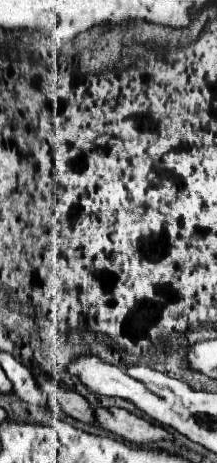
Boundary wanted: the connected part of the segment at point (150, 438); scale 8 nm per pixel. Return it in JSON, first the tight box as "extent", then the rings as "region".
{"extent":[95,407,175,445],"region":[[[97,407],[95,411],[97,411],[97,427],[107,429],[135,445],[147,445],[147,443],[157,443],[157,441],[175,441],[175,435],[169,429],[165,429],[159,423],[137,417],[137,415],[129,413],[127,409]]]}

